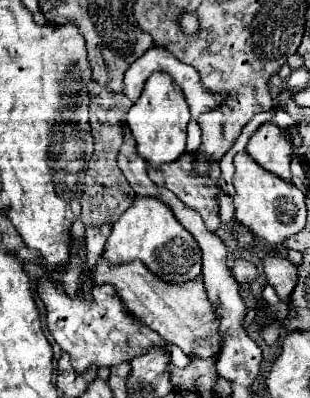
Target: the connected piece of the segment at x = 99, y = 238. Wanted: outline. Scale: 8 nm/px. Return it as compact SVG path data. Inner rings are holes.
M110 225L102 227L86 227L86 251L88 251L88 265L94 267L94 263L100 259L100 253L104 251L104 243L110 235Z

